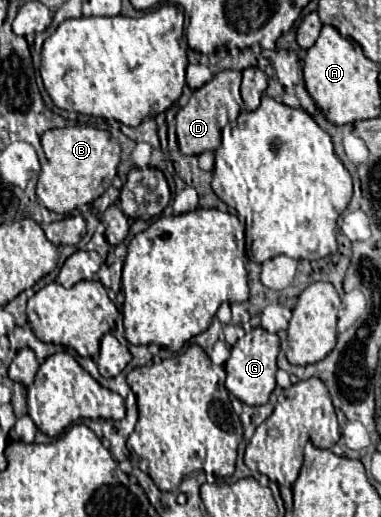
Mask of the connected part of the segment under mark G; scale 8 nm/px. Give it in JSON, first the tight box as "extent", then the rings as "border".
{"extent":[224,328,280,406],"border":[[[252,328],[246,332],[230,350],[230,358],[224,364],[226,370],[226,390],[234,394],[240,402],[248,406],[266,404],[274,386],[276,386],[276,356],[280,350],[280,342],[276,334],[266,332],[264,328]]]}

